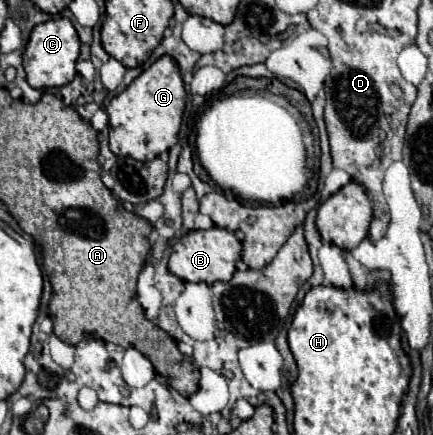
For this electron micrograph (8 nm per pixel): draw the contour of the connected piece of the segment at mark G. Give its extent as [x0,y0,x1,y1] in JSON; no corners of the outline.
[106,56,186,162]

